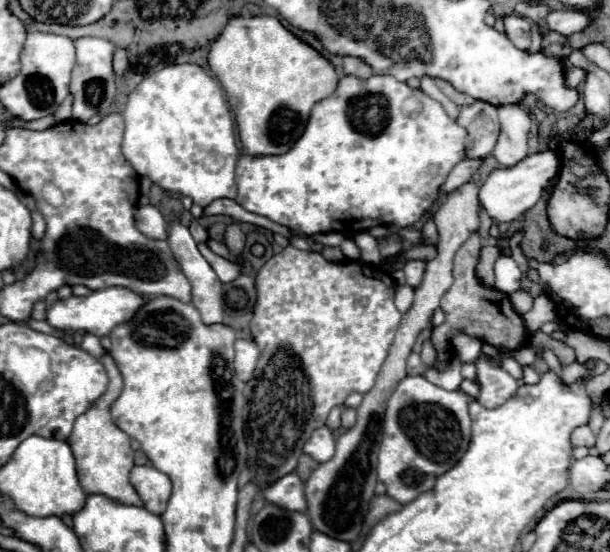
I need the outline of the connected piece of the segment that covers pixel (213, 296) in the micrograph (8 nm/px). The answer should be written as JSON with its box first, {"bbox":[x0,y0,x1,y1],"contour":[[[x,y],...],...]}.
{"bbox":[169,218,223,326],"contour":[[[173,218],[171,220],[171,226],[169,226],[169,246],[171,246],[171,252],[175,256],[175,260],[179,262],[181,270],[185,272],[189,284],[191,284],[191,304],[201,312],[203,316],[203,322],[207,326],[213,326],[213,324],[221,324],[223,322],[223,284],[221,280],[217,278],[217,274],[213,272],[213,268],[207,264],[207,260],[199,254],[197,250],[197,242],[191,238],[189,230],[179,222],[179,218]]]}

